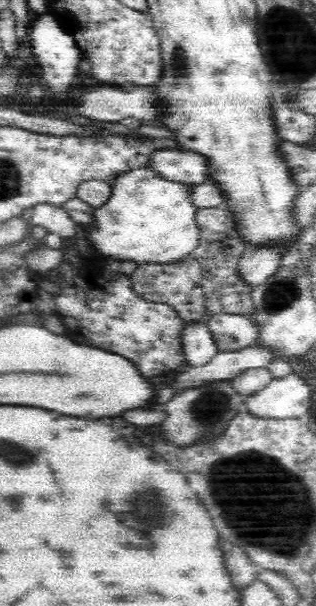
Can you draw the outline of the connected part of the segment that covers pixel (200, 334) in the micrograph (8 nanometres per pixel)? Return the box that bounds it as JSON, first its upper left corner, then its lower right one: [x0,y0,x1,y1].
[180,321,220,367]

